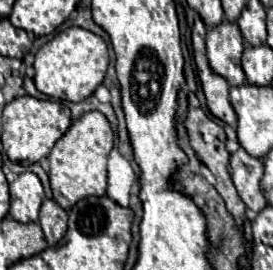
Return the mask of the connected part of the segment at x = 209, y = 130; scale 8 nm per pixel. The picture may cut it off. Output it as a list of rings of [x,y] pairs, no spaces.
[[[188,105],[188,109],[186,109],[186,119],[184,119],[184,125],[186,125],[186,131],[188,131],[188,141],[190,141],[190,145],[192,145],[192,149],[196,151],[196,155],[198,155],[198,159],[212,171],[212,175],[216,177],[216,191],[222,195],[222,199],[226,201],[226,207],[228,207],[228,211],[236,217],[236,223],[238,223],[238,227],[242,229],[242,221],[244,221],[244,211],[246,211],[246,207],[244,207],[244,203],[238,199],[238,193],[234,191],[234,185],[232,185],[232,179],[230,179],[230,173],[228,173],[228,159],[230,159],[230,153],[226,151],[226,147],[224,147],[224,143],[226,143],[226,135],[224,135],[224,131],[222,131],[222,127],[220,125],[216,125],[212,119],[208,119],[208,115],[200,109],[200,107],[192,107],[192,105]]]

